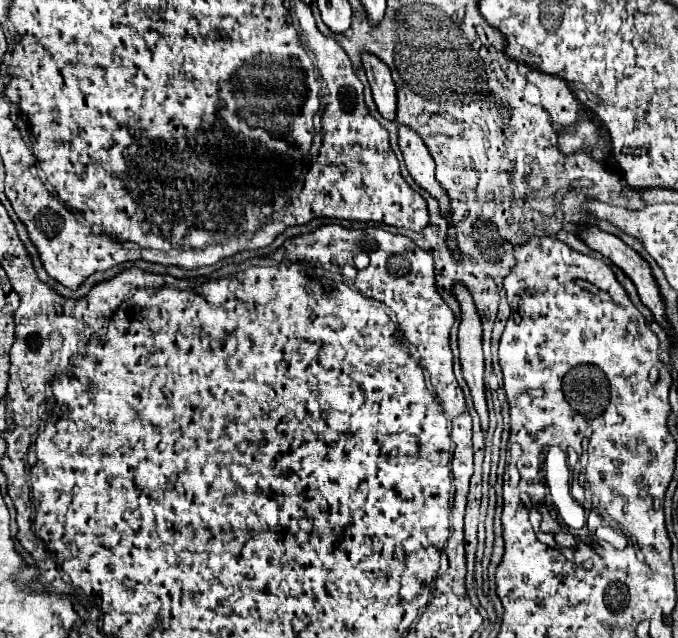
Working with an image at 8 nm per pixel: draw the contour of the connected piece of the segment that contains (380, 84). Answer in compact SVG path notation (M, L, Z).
M362 52L362 66L366 70L366 76L374 94L374 102L382 118L394 120L396 118L396 88L390 76L390 68L378 56L370 52Z

